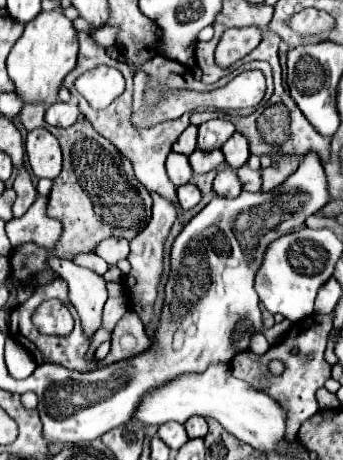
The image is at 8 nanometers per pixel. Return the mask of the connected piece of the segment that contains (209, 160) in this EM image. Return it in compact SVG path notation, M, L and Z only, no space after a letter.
M195 149L189 155L189 163L191 163L191 167L193 167L195 173L207 173L207 171L213 171L219 165L223 165L225 159L223 159L223 153L219 149L217 151L201 151L201 149Z

